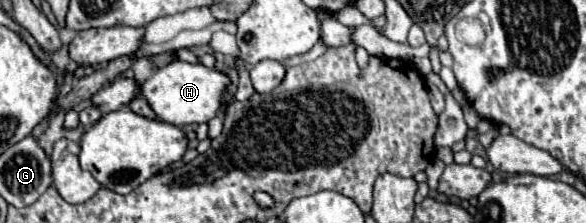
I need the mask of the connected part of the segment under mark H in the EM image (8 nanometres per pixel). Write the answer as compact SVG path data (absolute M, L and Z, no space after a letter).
M173 61L161 67L151 79L147 79L141 89L147 97L151 109L157 117L171 125L189 125L189 123L209 123L225 103L225 93L229 91L231 77L225 71L209 69L201 63L183 63Z

